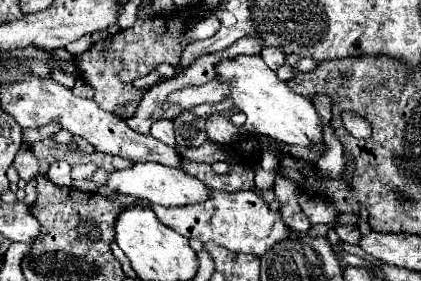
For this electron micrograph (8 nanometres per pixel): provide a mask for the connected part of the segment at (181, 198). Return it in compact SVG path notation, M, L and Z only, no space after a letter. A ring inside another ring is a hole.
M138 162L126 170L110 172L108 182L100 186L98 192L104 196L132 196L132 198L148 200L150 204L160 204L160 206L186 206L186 204L196 204L208 198L208 188L198 178L178 168L168 168L156 162Z

